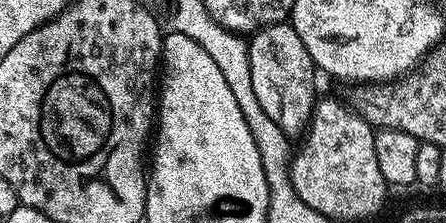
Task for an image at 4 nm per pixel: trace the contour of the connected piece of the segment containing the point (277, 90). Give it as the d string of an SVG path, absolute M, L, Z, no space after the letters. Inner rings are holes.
M286 21L274 23L271 27L260 27L249 36L250 64L252 65L252 90L256 92L256 98L264 108L264 113L280 125L280 129L288 137L301 132L309 124L310 114L314 111L316 94L314 95L314 75L316 68L308 49L304 49L304 41L300 41L300 33Z

